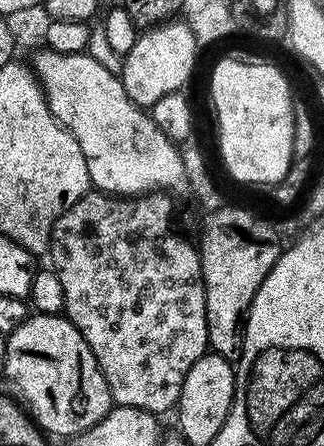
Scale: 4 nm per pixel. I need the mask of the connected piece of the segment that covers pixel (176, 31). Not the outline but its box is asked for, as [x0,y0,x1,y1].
[121,21,200,108]

